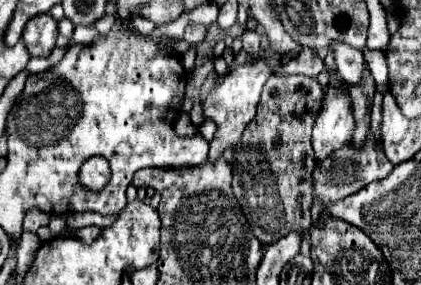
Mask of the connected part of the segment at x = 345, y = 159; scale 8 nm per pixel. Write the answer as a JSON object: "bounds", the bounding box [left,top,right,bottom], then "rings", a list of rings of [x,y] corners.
{"bounds":[313,140,393,204],"rings":[[[367,140],[367,144],[361,150],[343,150],[343,156],[337,158],[329,158],[325,162],[321,162],[319,166],[315,166],[313,170],[313,190],[315,190],[315,200],[321,204],[333,204],[339,202],[343,198],[347,198],[349,194],[355,194],[357,190],[361,190],[363,186],[377,182],[381,178],[387,178],[393,170],[393,164],[387,160],[387,156],[383,152],[375,150],[373,140]]]}

